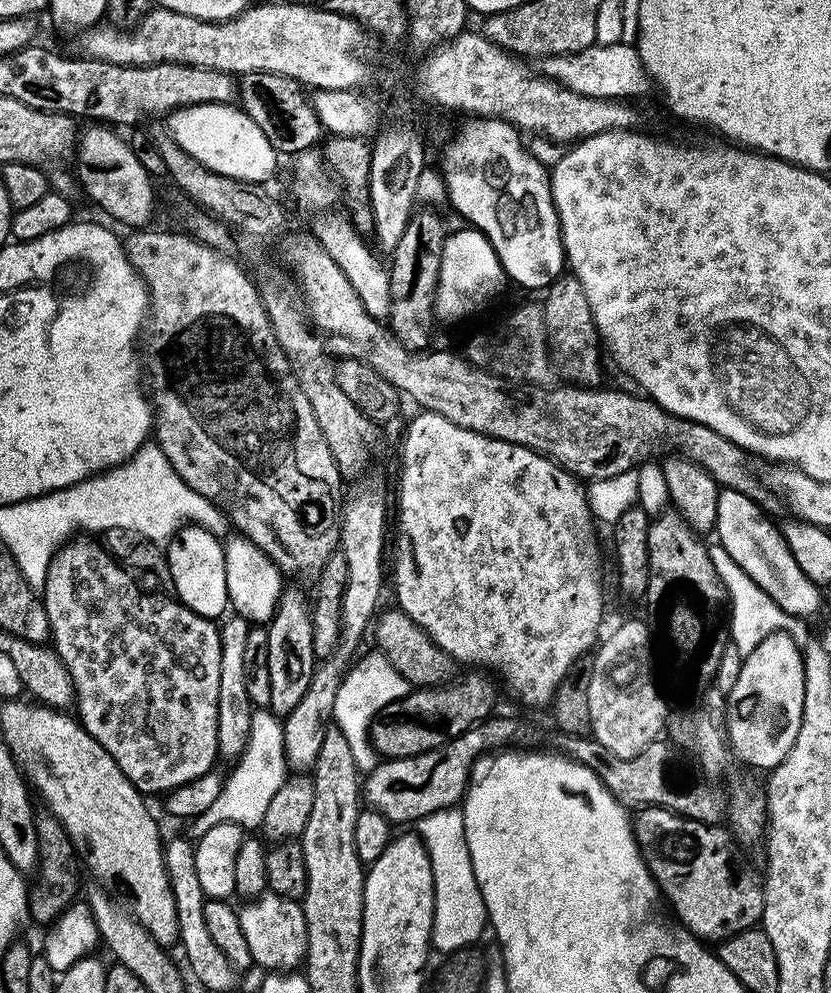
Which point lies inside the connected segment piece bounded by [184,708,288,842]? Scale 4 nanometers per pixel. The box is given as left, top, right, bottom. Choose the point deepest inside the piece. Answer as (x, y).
(259, 773)

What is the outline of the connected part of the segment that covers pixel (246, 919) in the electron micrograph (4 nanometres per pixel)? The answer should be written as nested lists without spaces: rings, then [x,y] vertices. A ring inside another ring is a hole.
[[[265,891],[263,895],[257,895],[249,899],[248,905],[239,909],[242,932],[246,936],[246,943],[250,946],[253,965],[266,968],[264,970],[296,970],[305,963],[307,954],[307,926],[306,914],[301,908],[301,901],[280,897],[278,894]]]

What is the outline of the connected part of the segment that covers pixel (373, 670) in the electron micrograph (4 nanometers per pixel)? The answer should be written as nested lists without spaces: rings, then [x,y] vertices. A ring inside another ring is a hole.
[[[372,648],[349,667],[336,692],[333,708],[333,723],[336,723],[346,737],[348,747],[354,758],[355,766],[367,774],[376,769],[379,755],[371,742],[371,726],[390,704],[399,703],[414,690],[413,683],[406,679],[388,660],[380,649]]]

